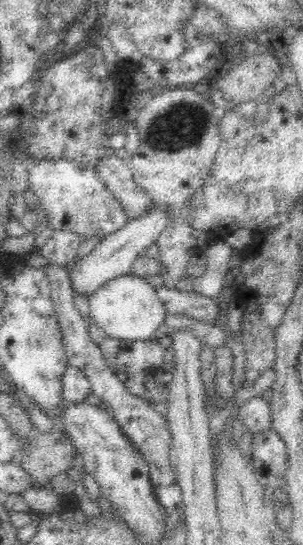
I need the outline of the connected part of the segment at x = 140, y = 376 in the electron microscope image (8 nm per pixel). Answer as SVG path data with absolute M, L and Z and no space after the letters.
M162 323L146 340L118 340L110 335L104 335L99 342L99 349L106 365L124 383L130 394L146 399L151 404L164 403L168 398L175 370L172 334L174 329Z

